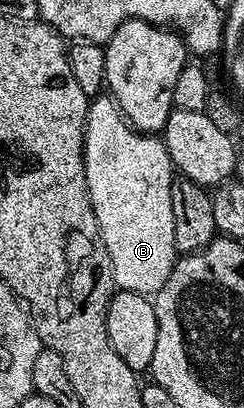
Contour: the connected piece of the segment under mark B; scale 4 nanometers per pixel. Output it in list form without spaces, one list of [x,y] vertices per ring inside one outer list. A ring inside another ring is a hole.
[[[99,96],[86,111],[84,148],[86,183],[112,264],[115,287],[153,296],[172,276],[176,261],[170,191],[176,167],[168,156],[165,141],[134,129],[113,98]]]

